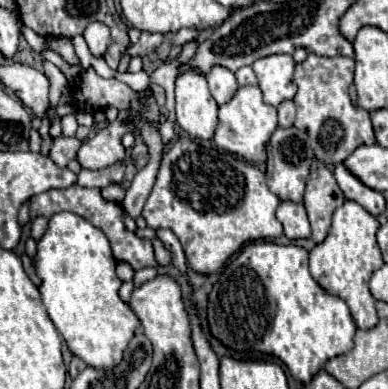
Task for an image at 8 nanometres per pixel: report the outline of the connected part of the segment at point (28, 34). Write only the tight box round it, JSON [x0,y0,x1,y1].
[22,28,48,52]

